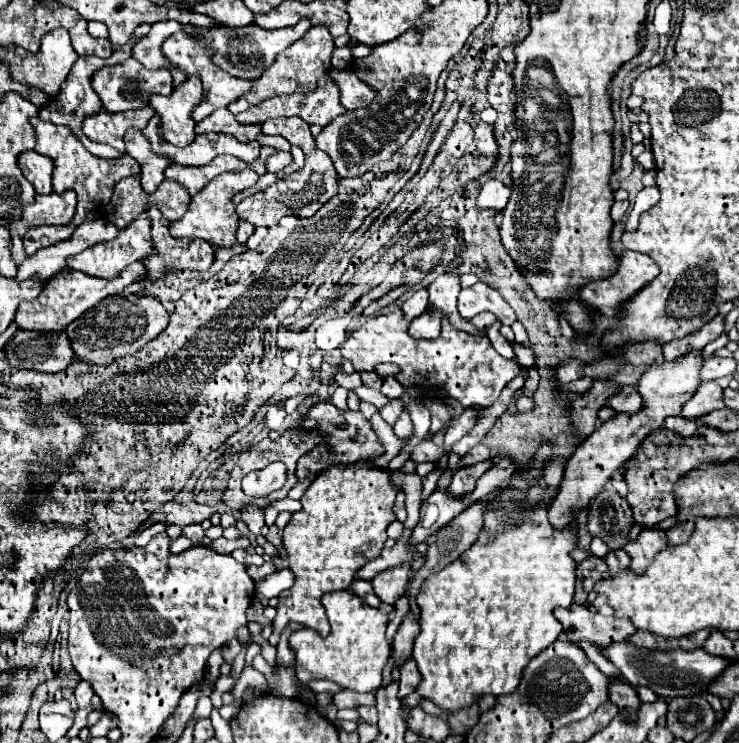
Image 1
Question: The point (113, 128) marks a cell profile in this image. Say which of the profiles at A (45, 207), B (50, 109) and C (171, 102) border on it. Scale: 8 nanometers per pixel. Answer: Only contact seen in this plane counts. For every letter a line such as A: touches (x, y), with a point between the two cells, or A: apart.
A: apart
B: touches (91, 139)
C: touches (152, 109)

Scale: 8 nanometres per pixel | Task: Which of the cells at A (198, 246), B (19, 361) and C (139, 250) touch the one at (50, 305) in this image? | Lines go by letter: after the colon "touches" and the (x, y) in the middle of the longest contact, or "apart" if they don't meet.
A: touches (144, 270)
B: touches (39, 332)
C: touches (101, 277)

